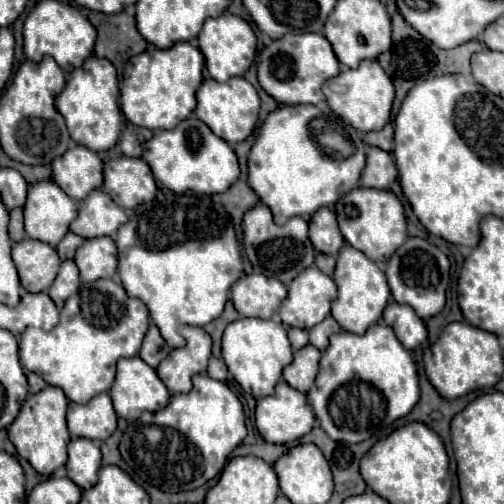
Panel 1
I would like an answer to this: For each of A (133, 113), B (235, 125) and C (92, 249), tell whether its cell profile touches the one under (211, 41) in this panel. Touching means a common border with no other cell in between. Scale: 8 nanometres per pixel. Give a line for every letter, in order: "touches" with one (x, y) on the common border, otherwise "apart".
A: touches (203, 55)
B: touches (225, 81)
C: apart

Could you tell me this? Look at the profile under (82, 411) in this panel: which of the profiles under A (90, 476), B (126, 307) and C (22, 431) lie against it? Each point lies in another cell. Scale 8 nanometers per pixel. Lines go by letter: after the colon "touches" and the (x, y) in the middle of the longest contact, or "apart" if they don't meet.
A: touches (87, 438)
B: touches (89, 399)
C: touches (66, 421)

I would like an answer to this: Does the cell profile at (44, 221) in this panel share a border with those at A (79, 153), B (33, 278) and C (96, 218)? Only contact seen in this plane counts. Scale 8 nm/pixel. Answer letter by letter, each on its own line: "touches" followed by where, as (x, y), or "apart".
A: touches (63, 190)
B: touches (41, 240)
C: touches (75, 217)

